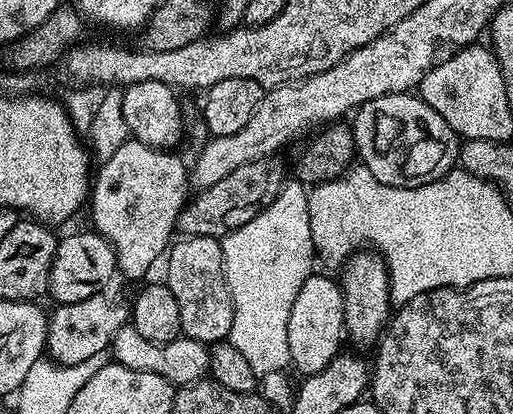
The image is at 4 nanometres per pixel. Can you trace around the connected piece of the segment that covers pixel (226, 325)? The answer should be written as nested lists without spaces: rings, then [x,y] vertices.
[[[209,236],[180,237],[170,247],[166,262],[165,285],[177,299],[177,308],[181,308],[182,337],[192,338],[204,344],[230,339],[235,309],[231,290],[227,286],[227,274],[223,271],[222,241]]]

